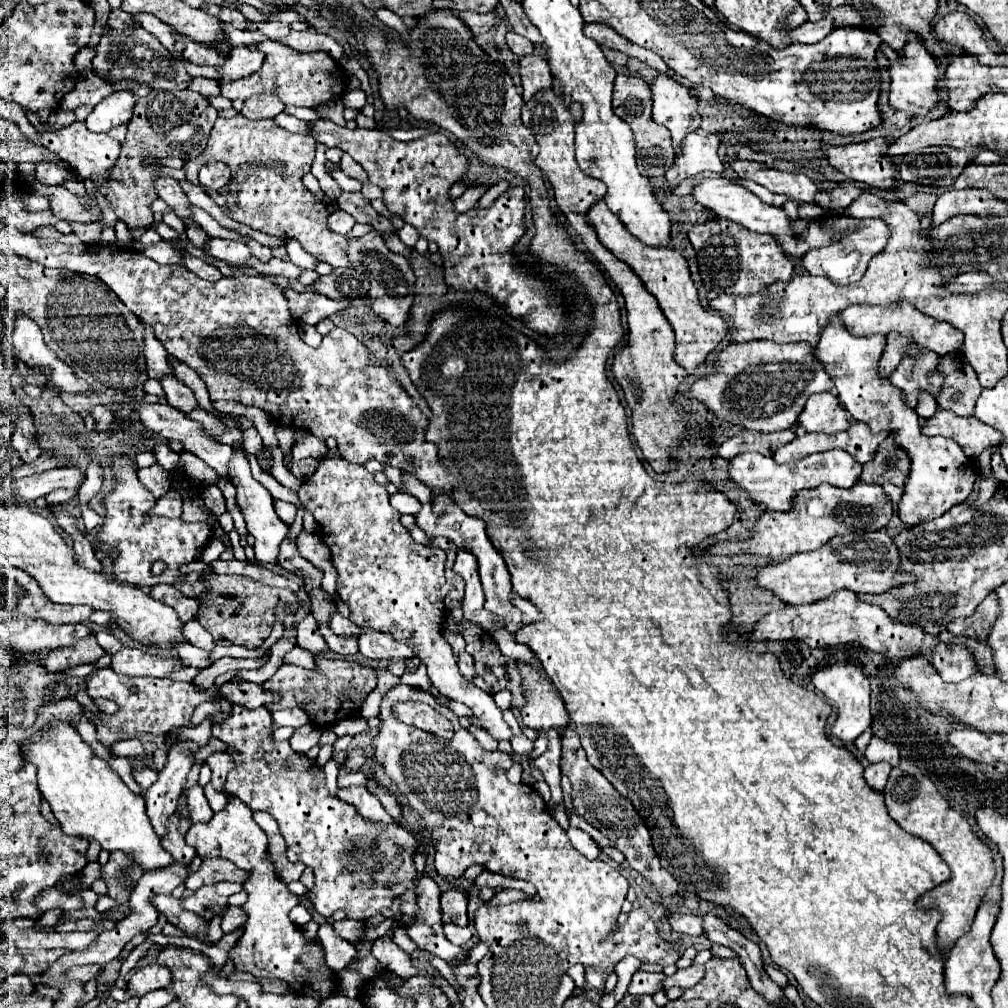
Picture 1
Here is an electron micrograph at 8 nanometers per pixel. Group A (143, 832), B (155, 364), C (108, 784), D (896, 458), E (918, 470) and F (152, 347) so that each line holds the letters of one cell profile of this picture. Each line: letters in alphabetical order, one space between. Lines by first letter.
A C
B F
D
E

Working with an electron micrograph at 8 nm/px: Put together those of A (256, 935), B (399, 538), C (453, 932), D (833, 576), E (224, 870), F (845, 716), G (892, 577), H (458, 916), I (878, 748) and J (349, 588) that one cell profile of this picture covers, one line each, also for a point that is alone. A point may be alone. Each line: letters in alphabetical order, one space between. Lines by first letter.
A
B J
C
D G
E
F
H
I

